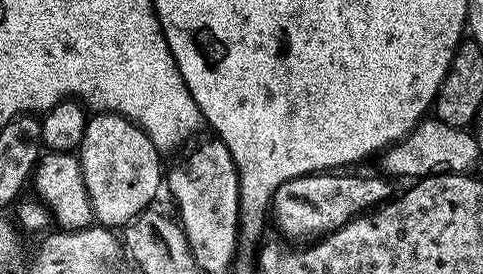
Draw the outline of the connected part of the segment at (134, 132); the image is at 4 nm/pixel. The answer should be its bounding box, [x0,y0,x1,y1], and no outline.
[80,113,164,227]

